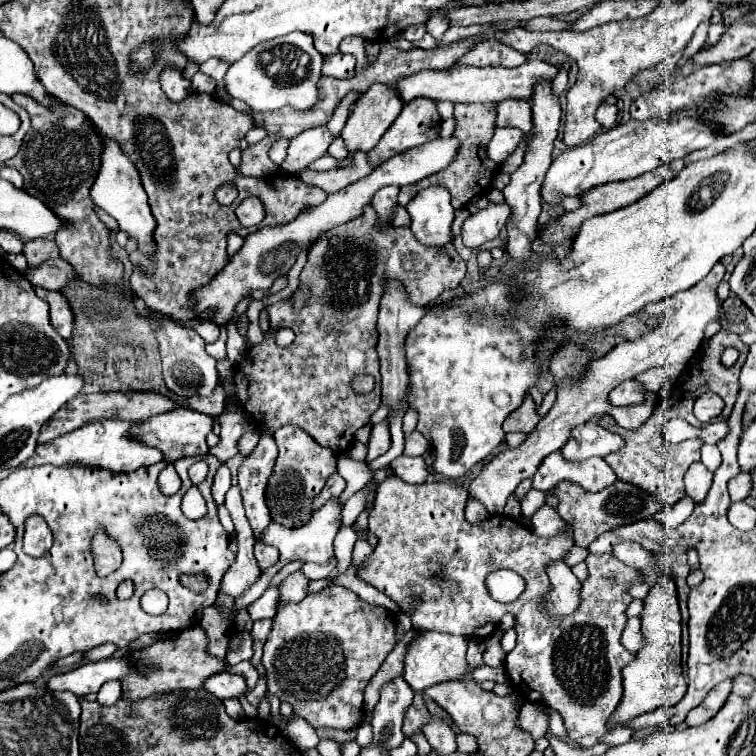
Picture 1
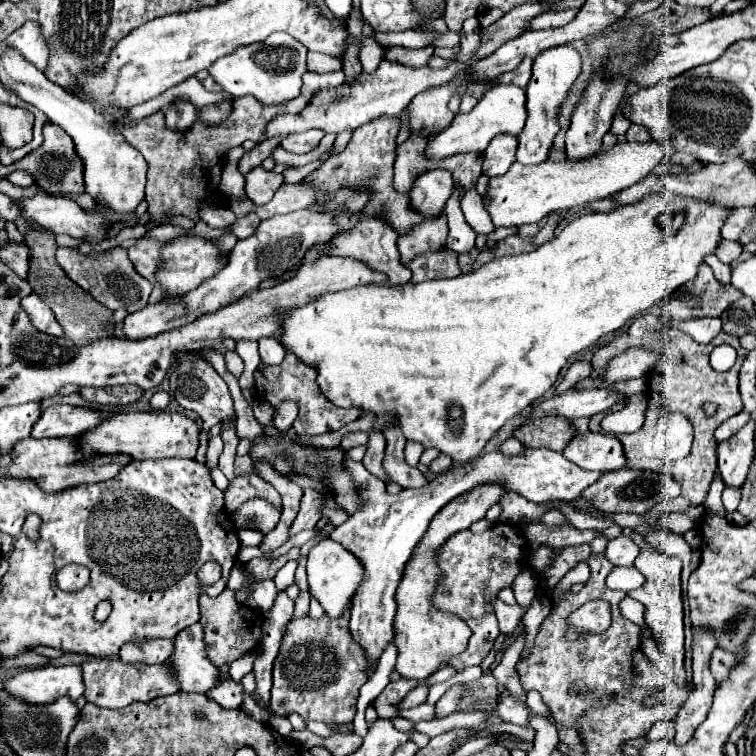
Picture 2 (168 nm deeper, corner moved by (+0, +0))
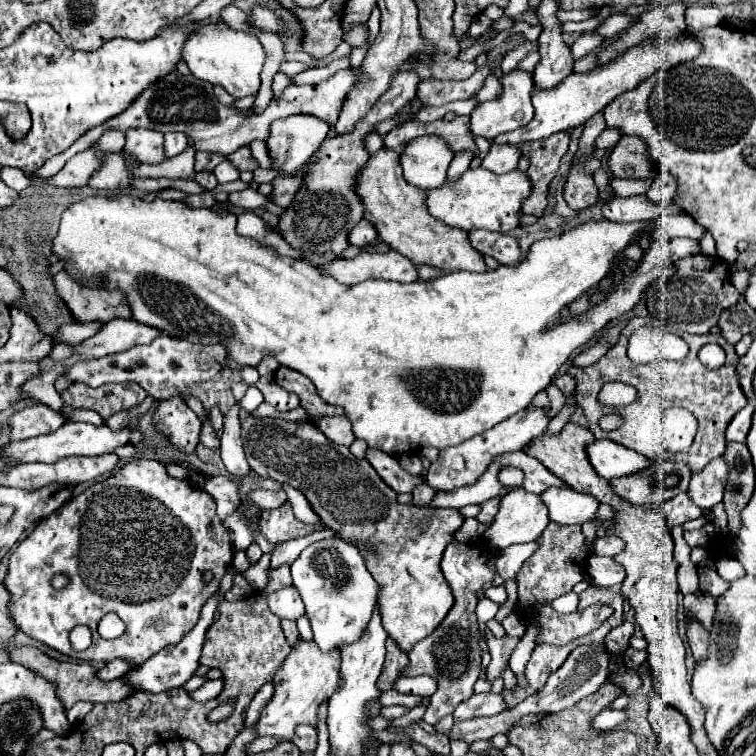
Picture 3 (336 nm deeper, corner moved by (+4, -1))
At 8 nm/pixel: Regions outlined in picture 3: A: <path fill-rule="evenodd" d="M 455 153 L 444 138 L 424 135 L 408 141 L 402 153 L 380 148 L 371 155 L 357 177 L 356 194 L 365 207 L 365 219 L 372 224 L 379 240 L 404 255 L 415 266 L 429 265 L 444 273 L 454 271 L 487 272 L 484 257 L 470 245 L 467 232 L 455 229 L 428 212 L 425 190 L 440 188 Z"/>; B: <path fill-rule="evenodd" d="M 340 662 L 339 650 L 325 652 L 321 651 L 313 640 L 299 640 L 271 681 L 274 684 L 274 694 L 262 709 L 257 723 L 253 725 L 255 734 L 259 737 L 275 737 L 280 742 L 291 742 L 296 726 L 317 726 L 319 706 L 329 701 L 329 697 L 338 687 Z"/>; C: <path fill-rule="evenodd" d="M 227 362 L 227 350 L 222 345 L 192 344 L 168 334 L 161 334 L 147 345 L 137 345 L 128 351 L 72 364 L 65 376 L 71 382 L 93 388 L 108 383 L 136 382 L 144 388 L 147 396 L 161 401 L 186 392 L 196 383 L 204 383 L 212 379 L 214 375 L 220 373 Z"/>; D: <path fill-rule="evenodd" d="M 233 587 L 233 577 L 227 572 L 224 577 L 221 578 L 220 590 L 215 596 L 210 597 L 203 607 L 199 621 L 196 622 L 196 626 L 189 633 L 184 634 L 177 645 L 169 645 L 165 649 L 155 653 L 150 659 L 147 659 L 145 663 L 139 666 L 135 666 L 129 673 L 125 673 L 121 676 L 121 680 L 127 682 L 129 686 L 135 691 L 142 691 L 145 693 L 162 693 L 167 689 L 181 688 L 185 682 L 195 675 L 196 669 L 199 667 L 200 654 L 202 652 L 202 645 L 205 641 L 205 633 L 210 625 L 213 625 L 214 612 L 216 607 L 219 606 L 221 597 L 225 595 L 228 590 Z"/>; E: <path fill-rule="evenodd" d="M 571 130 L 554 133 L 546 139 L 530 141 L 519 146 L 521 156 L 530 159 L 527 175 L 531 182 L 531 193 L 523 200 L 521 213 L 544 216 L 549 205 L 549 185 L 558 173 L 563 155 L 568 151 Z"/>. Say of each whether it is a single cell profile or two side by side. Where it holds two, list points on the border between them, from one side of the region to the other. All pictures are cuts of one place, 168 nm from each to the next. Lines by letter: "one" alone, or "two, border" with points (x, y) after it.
A: two, border (399, 153), (398, 163), (403, 178), (424, 190)
B: one
C: one
D: one
E: one

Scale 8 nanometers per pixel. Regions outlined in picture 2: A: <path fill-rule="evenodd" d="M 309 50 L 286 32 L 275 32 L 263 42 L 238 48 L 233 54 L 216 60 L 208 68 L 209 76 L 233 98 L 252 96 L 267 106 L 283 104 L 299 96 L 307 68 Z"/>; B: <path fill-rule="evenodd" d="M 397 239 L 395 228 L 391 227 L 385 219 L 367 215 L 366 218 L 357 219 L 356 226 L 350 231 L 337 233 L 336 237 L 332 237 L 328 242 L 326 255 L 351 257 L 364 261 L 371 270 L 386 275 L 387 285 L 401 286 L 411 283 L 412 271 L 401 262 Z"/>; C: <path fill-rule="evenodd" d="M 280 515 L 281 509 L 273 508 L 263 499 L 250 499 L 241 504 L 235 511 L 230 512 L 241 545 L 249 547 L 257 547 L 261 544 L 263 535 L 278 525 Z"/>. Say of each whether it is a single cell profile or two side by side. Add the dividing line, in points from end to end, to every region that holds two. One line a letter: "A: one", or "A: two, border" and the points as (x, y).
A: one
B: one
C: two, border (238, 531), (250, 527), (257, 529), (263, 534)

